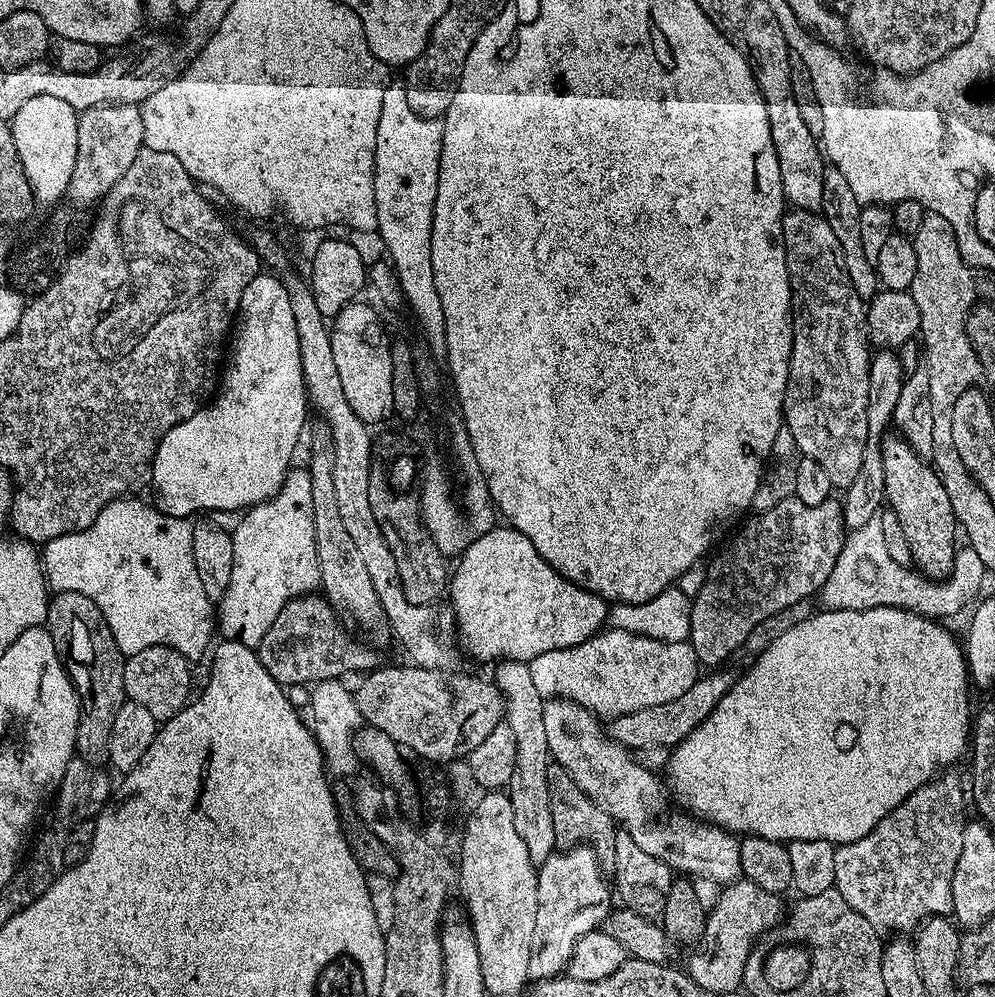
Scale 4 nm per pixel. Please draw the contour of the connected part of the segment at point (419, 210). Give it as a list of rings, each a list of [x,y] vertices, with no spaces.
[[[389,83],[382,94],[382,114],[378,118],[378,142],[374,150],[376,231],[382,234],[382,242],[388,247],[386,256],[400,280],[403,303],[412,307],[433,358],[440,362],[448,359],[446,314],[442,314],[442,298],[438,298],[438,286],[434,286],[430,238],[443,141],[443,119],[418,114],[406,98],[403,83]]]

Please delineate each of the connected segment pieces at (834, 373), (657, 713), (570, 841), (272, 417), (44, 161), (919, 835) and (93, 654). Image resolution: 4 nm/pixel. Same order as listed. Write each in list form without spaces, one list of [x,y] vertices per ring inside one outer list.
[[[785,211],[782,234],[786,249],[786,270],[792,291],[792,349],[790,374],[784,395],[783,427],[794,434],[801,457],[818,462],[830,474],[833,489],[849,488],[862,470],[862,454],[868,445],[866,406],[870,398],[872,356],[866,327],[866,304],[851,286],[843,261],[842,246],[820,212]]]
[[[712,670],[709,676],[701,675],[690,690],[671,699],[670,702],[659,703],[658,706],[647,706],[642,710],[615,717],[607,725],[606,731],[613,740],[617,740],[623,748],[636,754],[643,754],[655,748],[673,749],[682,743],[699,724],[710,716],[714,706],[732,689],[734,676],[724,670]]]
[[[555,762],[549,763],[548,766],[548,789],[557,849],[587,846],[600,861],[600,867],[610,870],[614,866],[614,842],[618,831],[616,821],[612,820],[610,814],[606,814],[606,810],[602,810],[585,792],[578,790],[574,778],[570,778],[570,774],[566,774]]]
[[[261,274],[253,278],[250,286],[246,286],[246,294],[242,294],[236,341],[234,336],[218,391],[194,415],[175,424],[156,447],[150,488],[156,491],[155,503],[159,510],[167,515],[192,518],[203,508],[212,512],[247,510],[269,500],[293,467],[292,455],[300,444],[304,419],[310,413],[310,401],[304,391],[298,326],[294,326],[290,294],[286,294],[286,286],[279,275],[268,275],[272,276]]]
[[[30,98],[26,106],[14,114],[10,122],[12,130],[11,140],[16,143],[15,153],[20,165],[24,168],[24,176],[32,188],[32,195],[37,201],[55,205],[59,196],[63,197],[68,190],[70,174],[74,174],[74,158],[78,154],[78,113],[70,106],[70,102],[62,102],[62,98]]]
[[[948,770],[943,774],[937,775],[935,778],[922,785],[918,790],[914,790],[914,794],[910,794],[910,798],[906,798],[894,810],[890,810],[890,814],[886,814],[886,818],[882,818],[882,822],[878,822],[878,826],[874,826],[874,830],[870,830],[870,834],[866,834],[866,838],[858,838],[849,844],[841,844],[834,854],[834,878],[836,879],[834,887],[842,894],[842,898],[846,898],[846,902],[850,902],[850,906],[858,914],[862,914],[862,918],[866,918],[866,922],[870,922],[881,933],[887,934],[892,932],[896,934],[912,934],[920,927],[924,921],[932,916],[948,916],[952,911],[952,879],[954,878],[954,866],[958,866],[958,854],[962,854],[962,838],[964,837],[964,825],[966,817],[964,817],[964,800],[966,804],[966,788],[960,785],[960,780],[955,776],[955,771]]]
[[[58,592],[49,599],[46,627],[50,638],[54,638],[56,653],[59,654],[68,670],[68,676],[76,688],[76,697],[80,700],[80,721],[76,731],[76,756],[81,760],[97,766],[108,764],[110,750],[110,730],[114,727],[114,718],[118,710],[122,710],[125,702],[124,694],[124,661],[118,642],[114,642],[114,634],[98,606],[86,594],[77,592]]]

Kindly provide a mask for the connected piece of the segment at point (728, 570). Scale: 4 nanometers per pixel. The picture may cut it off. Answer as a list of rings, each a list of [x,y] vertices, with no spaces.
[[[795,498],[783,500],[774,506],[774,510],[761,512],[755,519],[733,538],[732,545],[713,564],[707,565],[706,582],[702,582],[702,590],[691,597],[687,641],[692,644],[701,665],[723,665],[720,664],[723,660],[730,659],[735,652],[743,649],[750,630],[754,630],[762,618],[770,618],[770,614],[778,614],[778,610],[786,610],[786,606],[794,606],[794,602],[815,597],[826,578],[830,578],[830,570],[834,570],[834,562],[838,562],[838,554],[844,548],[844,510],[841,501],[836,498],[829,498],[818,506],[806,506],[806,502]]]

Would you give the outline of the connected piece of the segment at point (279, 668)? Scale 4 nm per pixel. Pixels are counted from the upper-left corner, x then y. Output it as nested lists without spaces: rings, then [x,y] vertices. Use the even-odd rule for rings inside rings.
[[[320,594],[294,596],[282,606],[274,626],[266,630],[258,655],[262,666],[281,686],[308,684],[315,686],[322,680],[339,680],[347,672],[367,674],[377,667],[376,652],[368,644],[355,640],[343,628],[341,617],[327,599]]]

